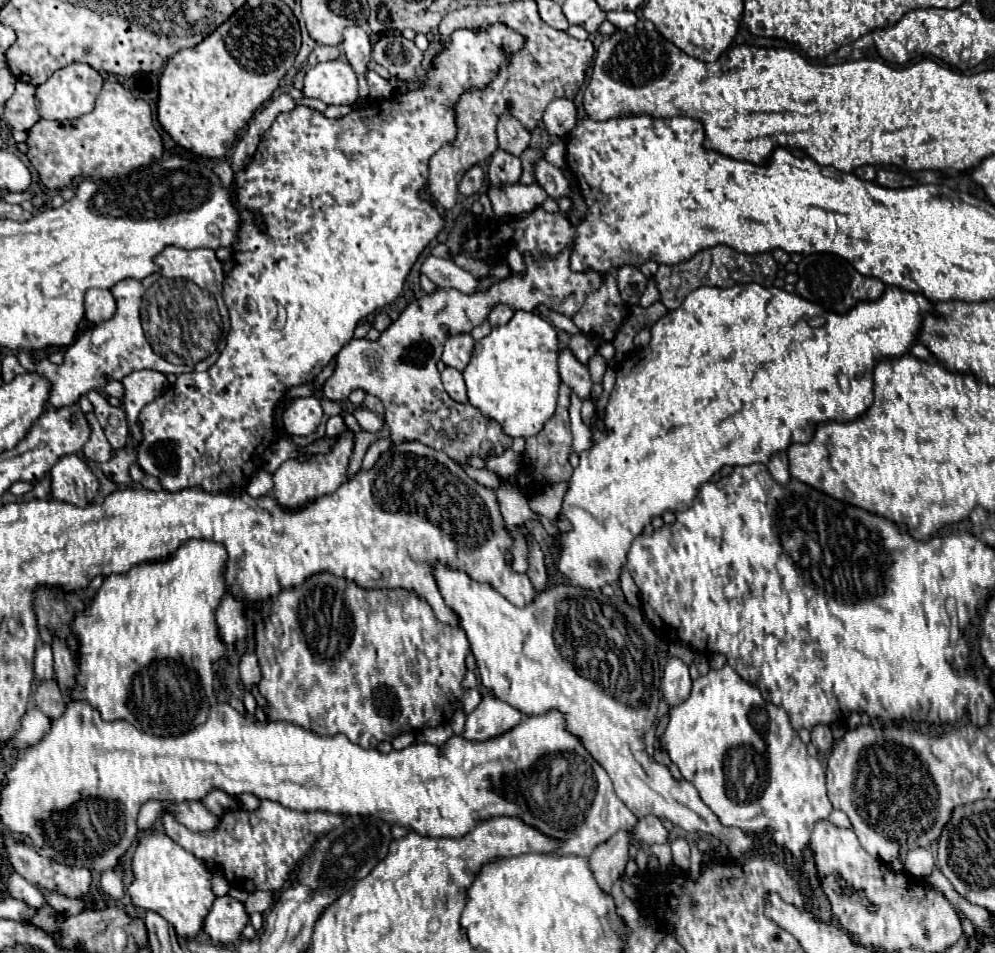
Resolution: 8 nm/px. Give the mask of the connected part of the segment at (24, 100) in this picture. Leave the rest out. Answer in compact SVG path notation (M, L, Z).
M17 82L15 94L5 102L5 118L13 130L29 130L37 120L35 108L35 86L27 82Z

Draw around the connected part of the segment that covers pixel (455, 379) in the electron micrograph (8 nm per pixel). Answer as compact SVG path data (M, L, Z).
M445 368L441 372L443 378L443 386L445 392L455 400L455 402L467 402L467 392L465 392L465 382L463 382L463 374L455 368Z

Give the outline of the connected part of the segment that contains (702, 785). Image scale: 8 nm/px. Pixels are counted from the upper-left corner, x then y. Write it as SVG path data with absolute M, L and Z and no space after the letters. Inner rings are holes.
M725 664L721 670L709 670L705 676L693 680L689 700L671 708L669 716L661 742L669 752L669 758L679 766L683 778L695 784L703 802L719 816L719 820L749 832L771 830L779 846L801 856L801 850L809 844L815 822L825 820L833 806L825 790L825 770L817 758L809 756L807 746L801 742L797 730L793 730L787 712L765 702L759 688L745 682L729 664Z

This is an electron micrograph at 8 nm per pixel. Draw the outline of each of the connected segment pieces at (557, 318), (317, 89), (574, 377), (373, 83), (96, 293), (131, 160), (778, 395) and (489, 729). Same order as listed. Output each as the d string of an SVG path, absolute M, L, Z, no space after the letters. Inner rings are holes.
M539 308L539 312L541 312L545 318L549 318L549 320L553 322L553 326L555 326L555 328L565 330L567 334L581 334L581 330L573 324L573 320L571 320L571 318L563 316L563 314L557 314L557 312L551 312L551 310L547 310L547 308Z
M345 60L321 62L307 70L301 92L307 98L319 98L325 104L355 104L359 98L357 76Z
M563 350L559 354L559 374L561 380L581 398L581 400L589 400L593 382L589 376L587 366L583 366L573 354L571 350Z
M369 70L367 72L367 84L369 84L369 90L371 90L369 96L373 100L387 100L395 92L395 88L391 86L391 82L385 80L385 78L381 78L375 70Z
M87 290L85 292L85 318L93 324L101 324L115 314L115 298L109 290Z
M105 80L91 114L65 122L39 120L29 130L27 146L31 166L37 170L43 186L53 192L71 186L75 178L109 180L125 176L131 170L149 166L163 154L163 142L153 126L149 104L135 98L117 80Z
M735 284L731 288L715 288L715 286L701 286L693 290L683 304L675 310L663 316L653 328L651 328L651 342L649 346L641 348L637 354L629 356L621 368L619 376L615 382L615 388L609 396L607 408L605 408L605 418L603 424L607 424L607 434L605 432L593 432L593 448L585 450L579 458L579 466L573 470L573 476L569 480L569 490L563 500L563 514L571 520L573 532L563 532L561 534L561 556L557 560L557 570L567 576L575 586L581 588L591 588L599 590L605 584L613 584L619 580L621 568L625 566L627 560L627 548L631 546L631 540L639 536L645 528L645 524L651 522L653 516L661 516L665 510L677 512L683 508L689 508L699 494L699 488L715 474L719 472L725 464L729 466L743 466L743 464L753 464L753 462L763 462L767 464L769 458L781 450L787 450L795 442L807 442L813 436L813 430L819 422L827 420L837 420L837 422L851 422L861 418L869 406L873 404L873 368L887 358L903 356L911 350L911 346L917 342L917 336L921 332L921 322L925 314L933 312L933 302L925 298L921 292L907 292L897 286L887 286L883 296L873 302L859 302L853 306L847 314L835 314L823 310L819 304L813 304L797 294L789 294L779 288L763 288L759 284ZM815 316L825 316L825 326L821 328L811 328L809 318ZM845 374L849 378L849 392L843 392L839 388L837 376Z
M489 692L483 696L481 704L467 716L465 732L461 736L467 736L467 740L487 740L511 730L515 724L519 724L521 718L523 714L517 708L509 706Z

